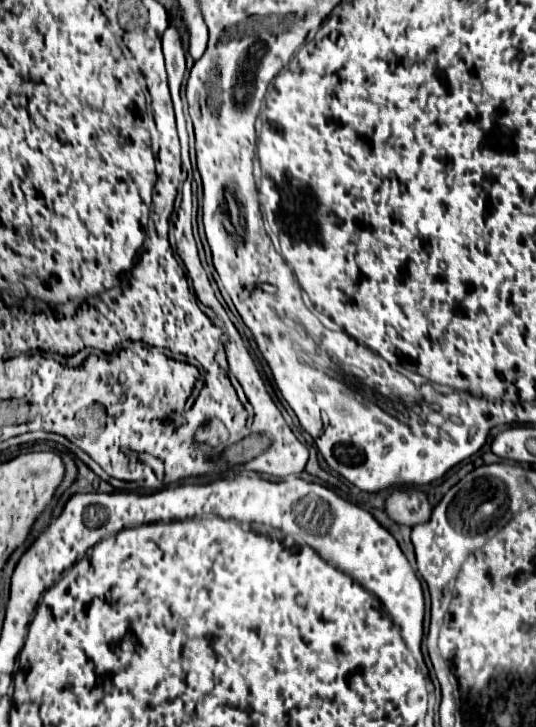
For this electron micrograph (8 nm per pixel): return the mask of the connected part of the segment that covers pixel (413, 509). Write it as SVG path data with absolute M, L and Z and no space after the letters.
M395 489L385 503L387 515L403 525L419 525L429 519L431 515L431 505L421 491L405 491L405 489Z

